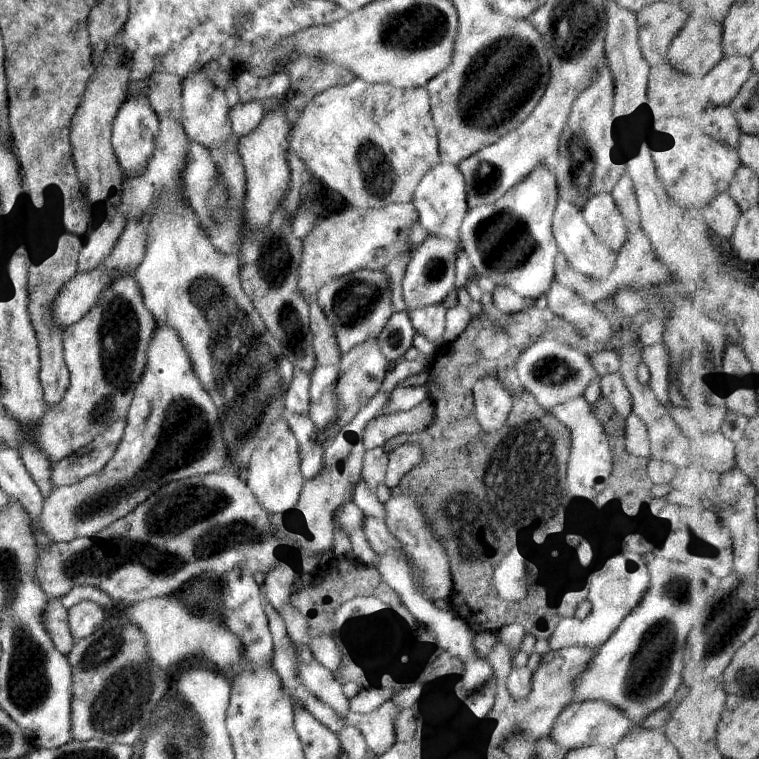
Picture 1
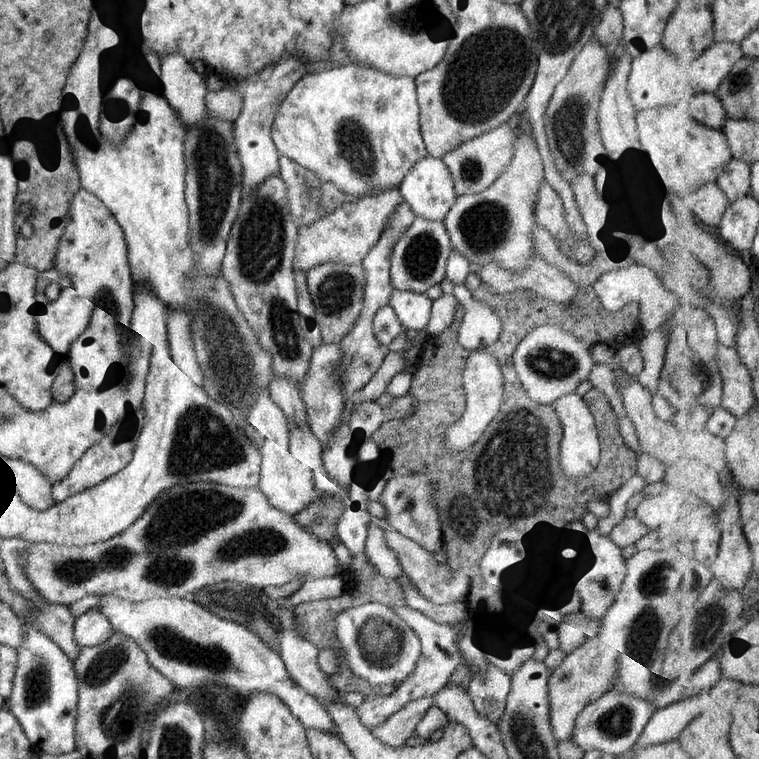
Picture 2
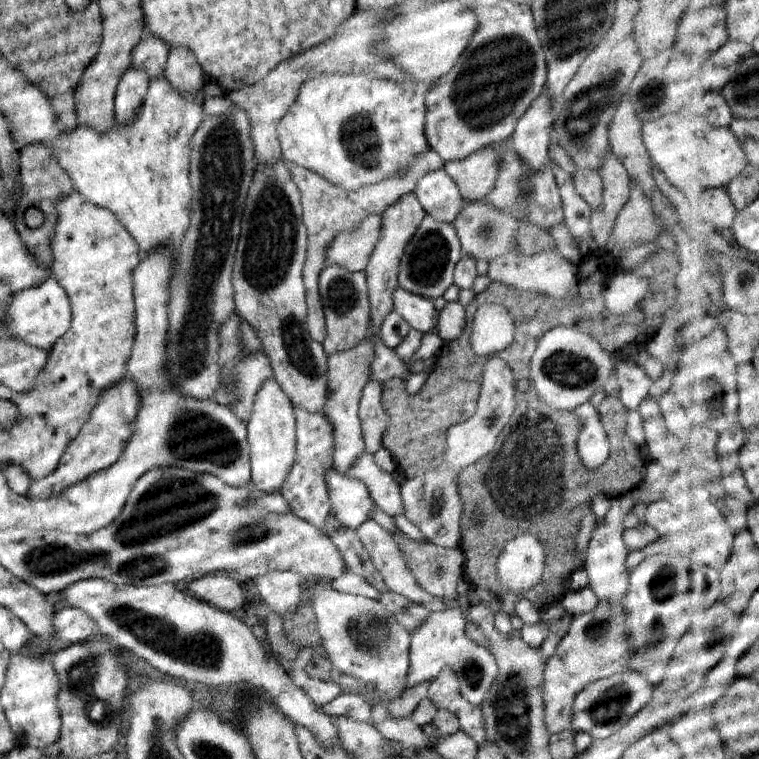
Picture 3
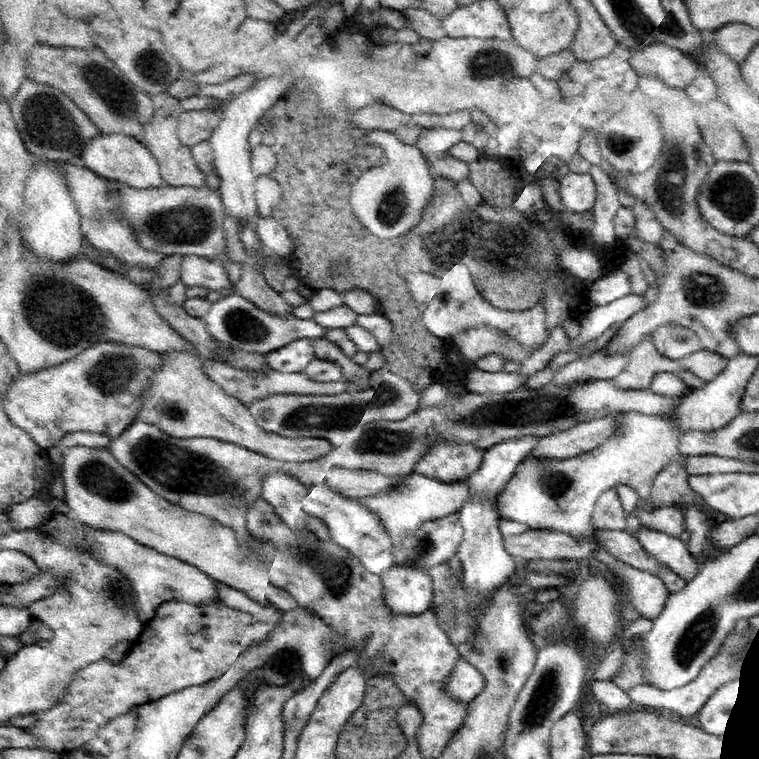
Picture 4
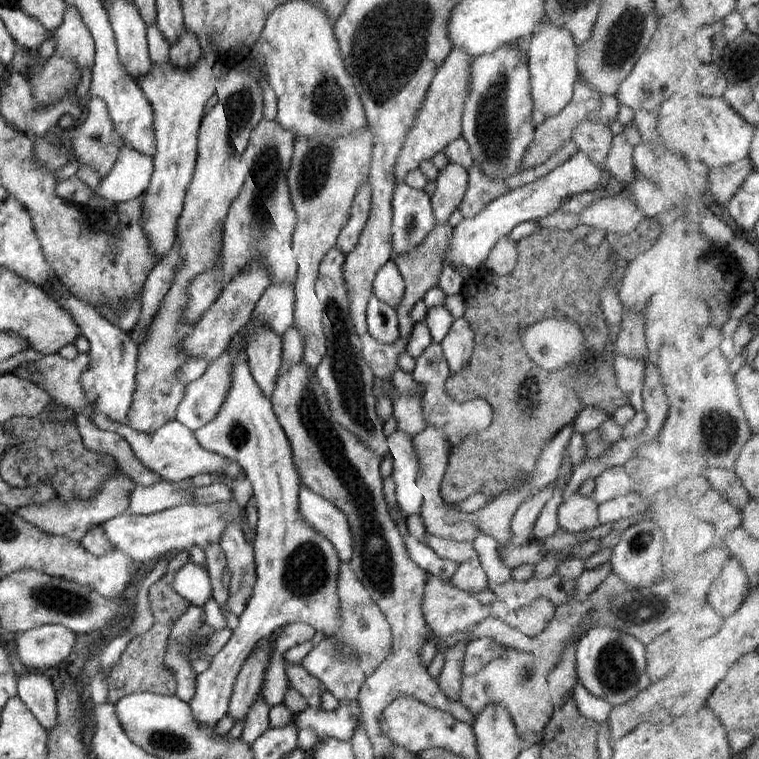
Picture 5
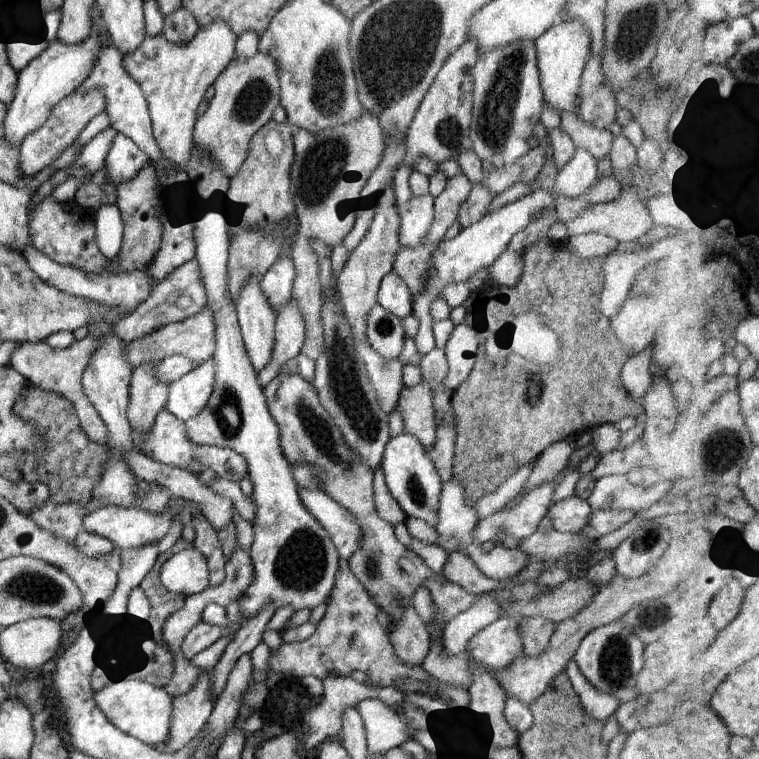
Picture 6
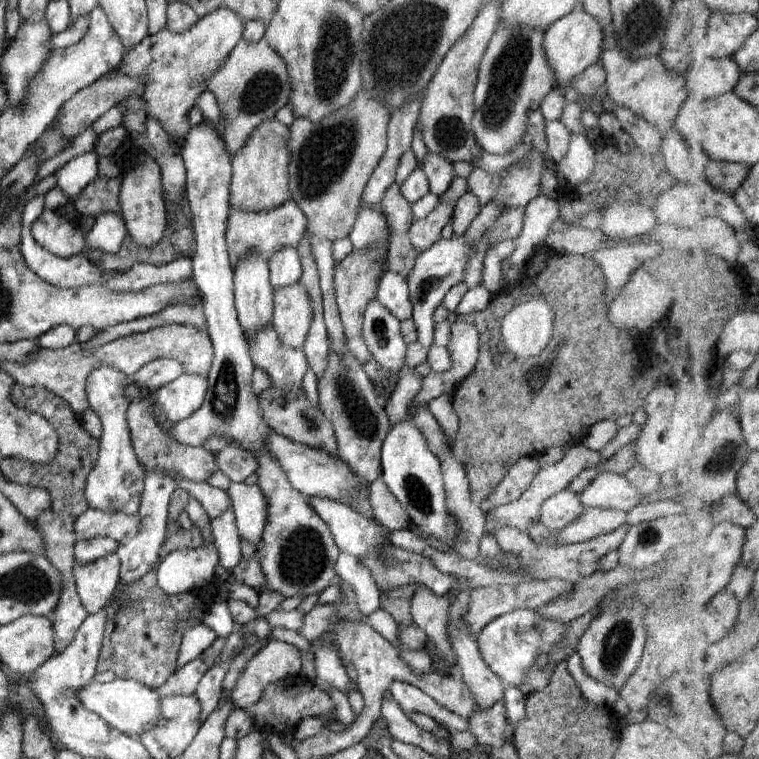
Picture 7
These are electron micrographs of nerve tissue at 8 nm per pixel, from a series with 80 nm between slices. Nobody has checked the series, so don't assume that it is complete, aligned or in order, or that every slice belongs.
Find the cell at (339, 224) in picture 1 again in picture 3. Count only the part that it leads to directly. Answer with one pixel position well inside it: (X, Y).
(353, 250)

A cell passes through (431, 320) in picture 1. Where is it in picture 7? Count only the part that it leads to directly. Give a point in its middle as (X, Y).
(393, 293)

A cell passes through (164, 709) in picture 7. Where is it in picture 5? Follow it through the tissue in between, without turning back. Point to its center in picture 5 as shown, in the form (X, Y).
(297, 570)

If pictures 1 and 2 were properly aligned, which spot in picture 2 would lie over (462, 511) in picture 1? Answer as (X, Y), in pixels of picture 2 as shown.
(450, 503)

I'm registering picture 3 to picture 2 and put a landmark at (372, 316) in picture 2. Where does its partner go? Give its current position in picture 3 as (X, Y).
(384, 324)

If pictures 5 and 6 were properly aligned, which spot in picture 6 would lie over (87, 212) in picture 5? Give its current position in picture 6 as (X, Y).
(83, 204)

